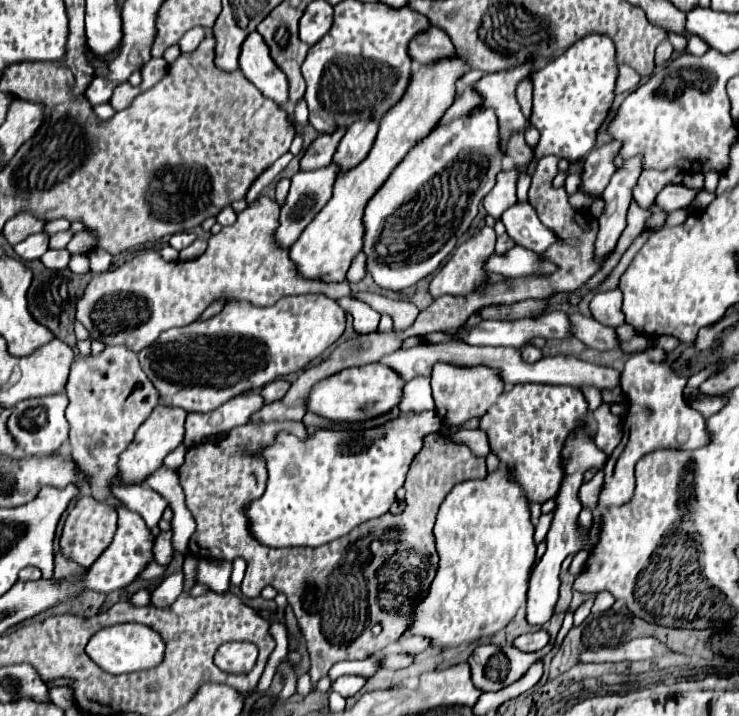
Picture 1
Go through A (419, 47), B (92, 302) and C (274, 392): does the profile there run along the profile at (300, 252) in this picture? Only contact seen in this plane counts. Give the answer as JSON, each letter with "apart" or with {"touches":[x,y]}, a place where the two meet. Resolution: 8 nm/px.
{"A":{"touches":[436,60]},"B":{"touches":[305,276]},"C":"apart"}

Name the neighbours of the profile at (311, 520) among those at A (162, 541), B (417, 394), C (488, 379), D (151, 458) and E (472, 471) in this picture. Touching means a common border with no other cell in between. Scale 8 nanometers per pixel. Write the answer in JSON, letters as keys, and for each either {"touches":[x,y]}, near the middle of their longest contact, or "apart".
{"A":"apart","B":{"touches":[417,411]},"C":{"touches":[438,417]},"D":"apart","E":{"touches":[263,493]}}

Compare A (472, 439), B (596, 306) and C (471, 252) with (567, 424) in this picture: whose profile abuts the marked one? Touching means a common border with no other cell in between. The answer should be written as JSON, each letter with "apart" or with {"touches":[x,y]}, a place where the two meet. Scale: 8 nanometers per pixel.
{"A":{"touches":[487,436]},"B":"apart","C":"apart"}

